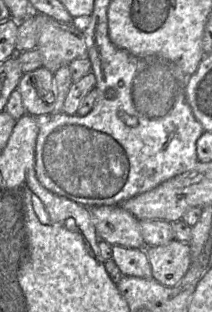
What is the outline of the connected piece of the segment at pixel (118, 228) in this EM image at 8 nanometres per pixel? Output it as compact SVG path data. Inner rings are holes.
M103 205L89 208L99 239L110 245L144 249L140 221L121 205Z

